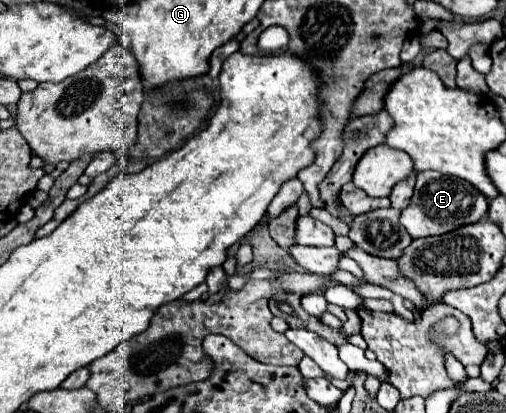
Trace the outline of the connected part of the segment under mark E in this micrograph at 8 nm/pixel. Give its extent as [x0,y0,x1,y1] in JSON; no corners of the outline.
[401,171,487,239]

